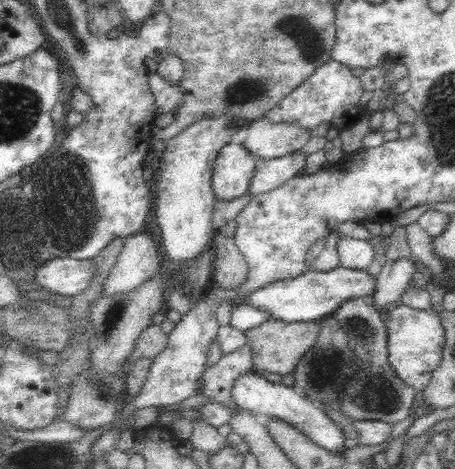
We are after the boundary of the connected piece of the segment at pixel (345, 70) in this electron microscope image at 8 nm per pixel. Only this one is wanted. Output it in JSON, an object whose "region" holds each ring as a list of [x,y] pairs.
{"region":[[[331,59],[329,63],[317,68],[300,88],[293,90],[293,93],[281,100],[266,116],[271,123],[298,124],[299,127],[309,131],[326,124],[341,132],[352,128],[365,118],[365,111],[361,105],[361,96],[364,92],[360,78],[352,74],[352,69]]]}

